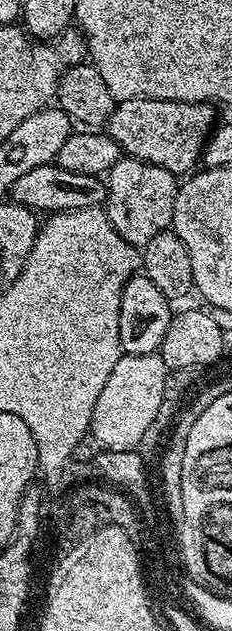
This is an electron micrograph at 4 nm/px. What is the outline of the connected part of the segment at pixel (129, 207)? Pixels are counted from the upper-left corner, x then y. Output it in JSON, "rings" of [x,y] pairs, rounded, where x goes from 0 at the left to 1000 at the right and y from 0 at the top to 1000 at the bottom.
{"rings":[[[534,246],[457,276],[461,317],[453,336],[470,353],[539,379],[586,391],[612,391],[694,366],[741,361],[737,349],[754,333],[754,317],[772,307],[776,288],[759,276],[711,271],[711,265],[625,258],[586,249]]]}

